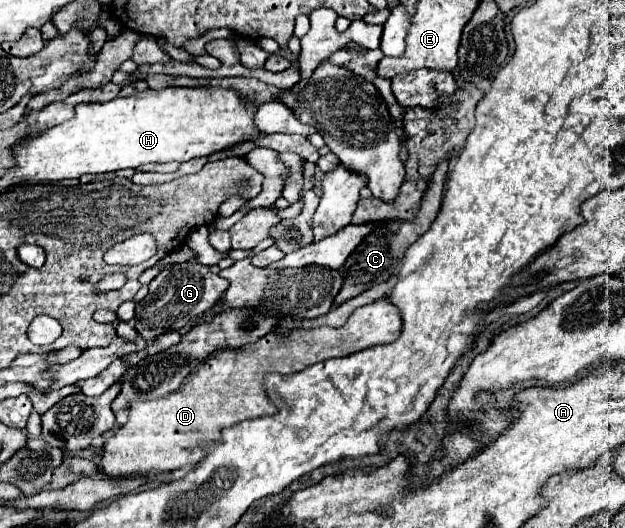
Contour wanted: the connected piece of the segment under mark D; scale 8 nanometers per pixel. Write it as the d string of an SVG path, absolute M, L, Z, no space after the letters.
M381 298L357 308L341 328L321 326L311 330L269 332L241 348L217 350L187 376L177 392L161 400L137 400L131 404L127 424L117 428L103 444L101 470L111 478L133 478L147 476L149 472L173 472L195 466L203 458L203 450L197 446L199 440L217 440L217 434L227 426L275 412L263 390L265 374L295 374L313 362L349 356L375 344L389 344L399 338L399 332L399 310L387 298Z

